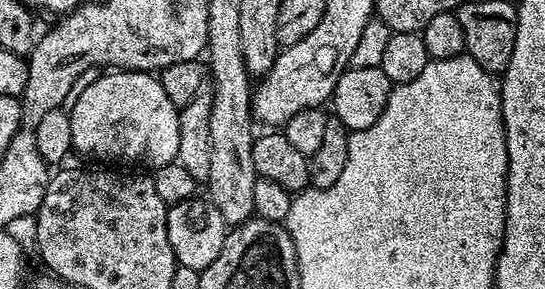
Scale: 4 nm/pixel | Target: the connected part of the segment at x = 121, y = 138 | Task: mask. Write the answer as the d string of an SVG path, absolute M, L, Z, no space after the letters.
M127 70L124 72L105 72L94 80L86 91L71 105L68 111L71 120L71 140L76 153L89 158L110 158L113 164L142 162L145 168L156 168L177 161L179 152L178 107L167 100L160 81L152 73Z

